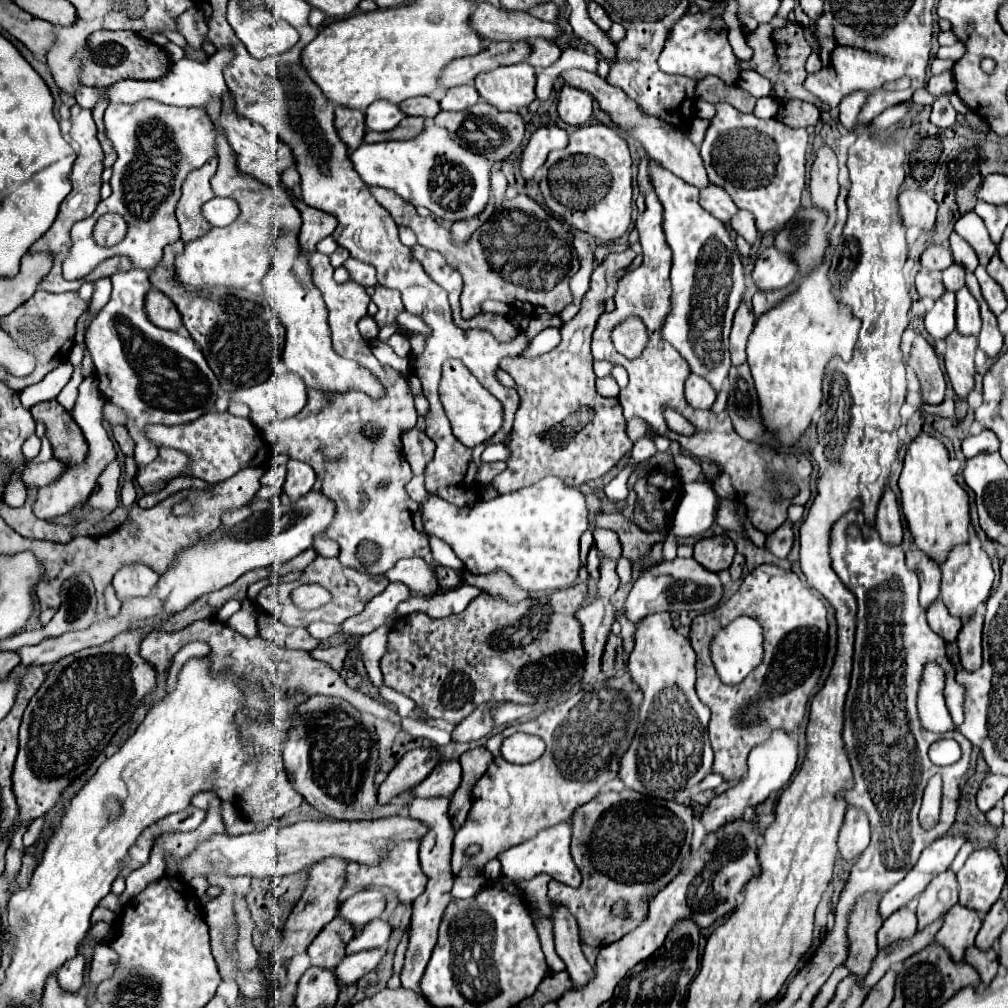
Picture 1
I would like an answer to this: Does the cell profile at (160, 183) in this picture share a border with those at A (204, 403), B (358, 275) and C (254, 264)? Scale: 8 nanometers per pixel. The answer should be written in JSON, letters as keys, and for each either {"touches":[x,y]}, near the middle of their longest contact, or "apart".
{"A":{"touches":[141,269]},"B":"apart","C":{"touches":[215,138]}}

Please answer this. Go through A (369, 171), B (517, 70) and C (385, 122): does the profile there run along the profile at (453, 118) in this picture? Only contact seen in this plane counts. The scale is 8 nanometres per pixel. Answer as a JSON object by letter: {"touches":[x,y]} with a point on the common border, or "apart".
{"A":{"touches":[461,144]},"B":{"touches":[497,107]},"C":"apart"}

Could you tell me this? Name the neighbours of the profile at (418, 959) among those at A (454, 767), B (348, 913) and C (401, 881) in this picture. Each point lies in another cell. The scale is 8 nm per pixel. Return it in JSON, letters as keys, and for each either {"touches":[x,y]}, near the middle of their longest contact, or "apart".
{"A":{"touches":[430,798]},"B":"apart","C":{"touches":[423,871]}}

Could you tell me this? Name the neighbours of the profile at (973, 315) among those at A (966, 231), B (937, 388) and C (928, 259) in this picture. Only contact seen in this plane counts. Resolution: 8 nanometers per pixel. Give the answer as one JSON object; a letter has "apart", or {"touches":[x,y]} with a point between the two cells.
{"A":"apart","B":"apart","C":"apart"}

